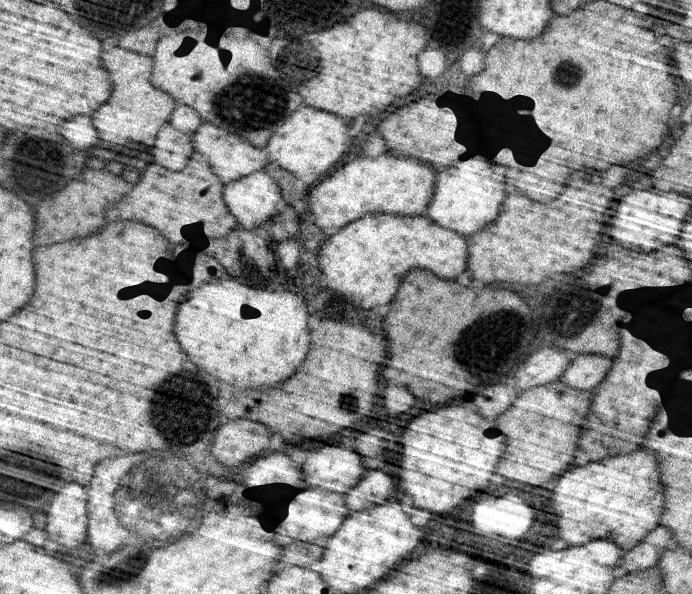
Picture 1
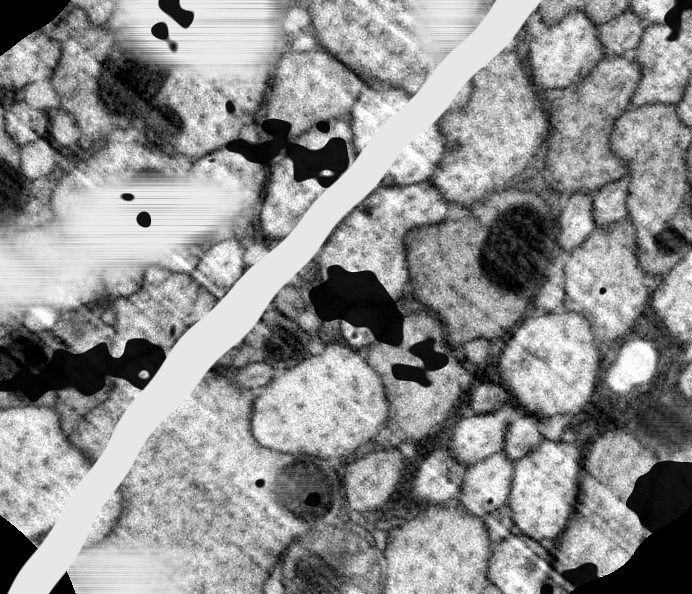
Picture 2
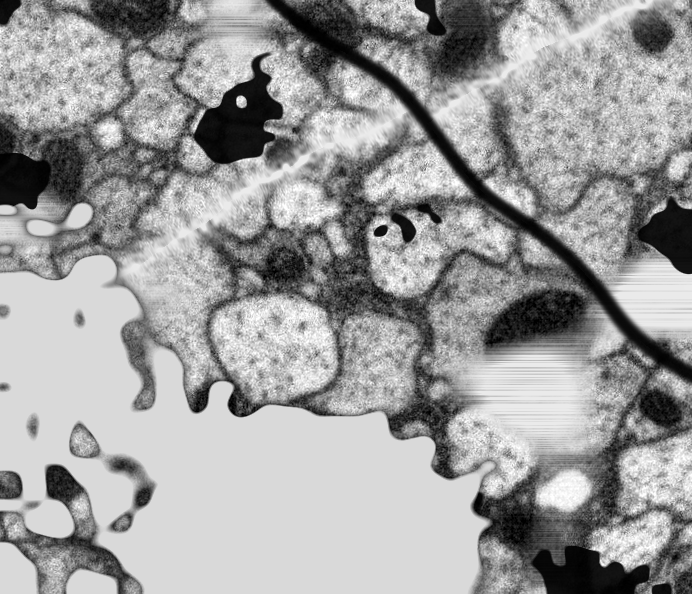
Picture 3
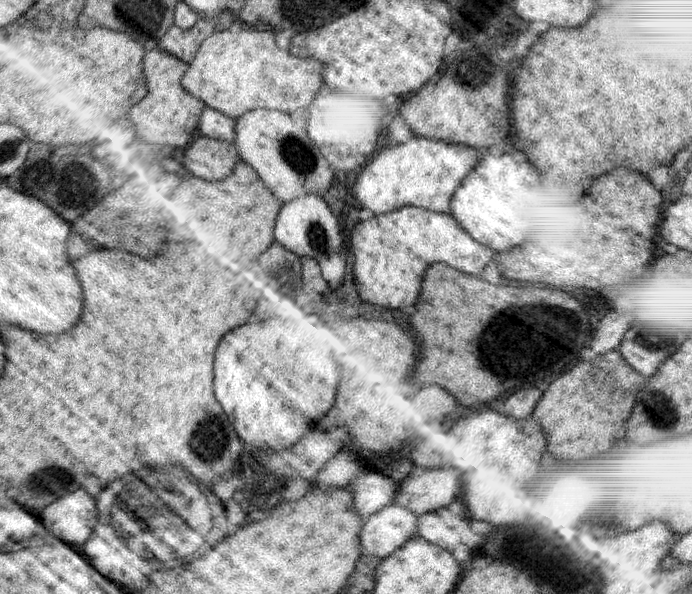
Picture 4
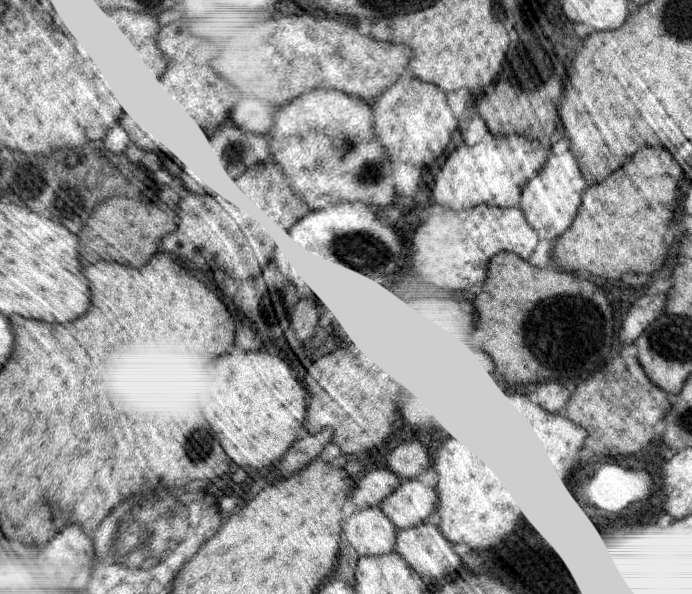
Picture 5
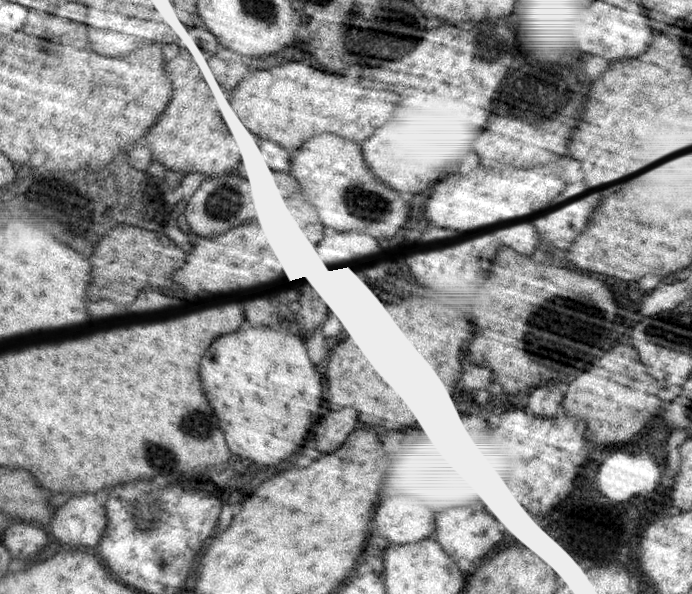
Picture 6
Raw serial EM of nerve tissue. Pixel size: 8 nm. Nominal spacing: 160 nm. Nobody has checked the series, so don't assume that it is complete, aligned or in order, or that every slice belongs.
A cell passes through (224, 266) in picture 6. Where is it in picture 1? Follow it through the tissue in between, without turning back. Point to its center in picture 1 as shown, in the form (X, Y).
(181, 204)

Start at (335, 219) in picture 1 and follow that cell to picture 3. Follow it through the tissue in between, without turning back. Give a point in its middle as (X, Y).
(443, 169)

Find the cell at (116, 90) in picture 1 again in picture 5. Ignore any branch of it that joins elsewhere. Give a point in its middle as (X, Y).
(189, 95)

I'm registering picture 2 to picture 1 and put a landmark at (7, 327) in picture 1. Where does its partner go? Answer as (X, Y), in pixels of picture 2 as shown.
(109, 538)

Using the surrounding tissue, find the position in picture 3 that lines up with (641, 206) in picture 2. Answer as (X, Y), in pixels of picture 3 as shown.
(651, 368)

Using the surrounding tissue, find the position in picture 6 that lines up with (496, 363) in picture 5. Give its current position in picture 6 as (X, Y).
(478, 377)

